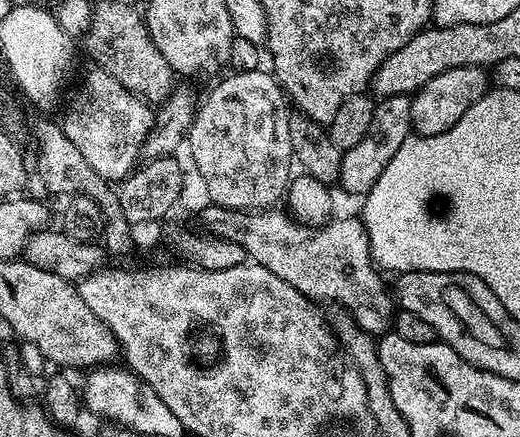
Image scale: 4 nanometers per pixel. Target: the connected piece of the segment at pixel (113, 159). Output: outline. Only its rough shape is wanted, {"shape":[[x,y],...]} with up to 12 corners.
{"shape":[[101,69],[60,118],[101,179],[135,170],[155,122]]}

